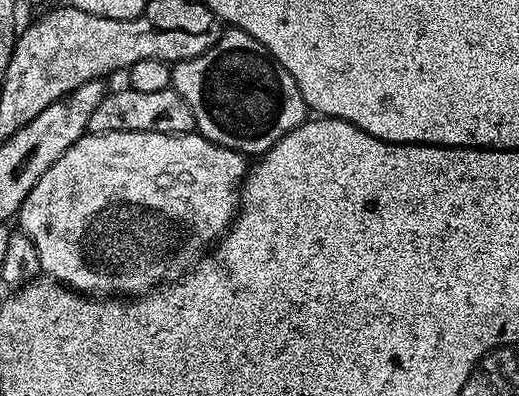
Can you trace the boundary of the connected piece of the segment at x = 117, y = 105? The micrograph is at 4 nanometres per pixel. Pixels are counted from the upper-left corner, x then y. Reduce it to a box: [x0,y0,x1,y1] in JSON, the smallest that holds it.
[87,87,195,133]

